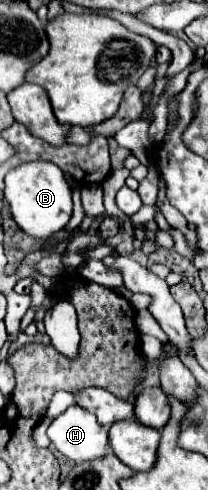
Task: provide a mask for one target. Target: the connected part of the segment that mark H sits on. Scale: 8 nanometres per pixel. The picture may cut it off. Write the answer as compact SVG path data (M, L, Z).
M73 405L55 417L47 435L51 443L75 463L103 459L109 451L107 429L99 425L93 413L81 409L79 405Z

